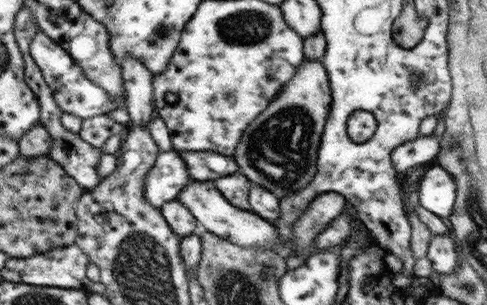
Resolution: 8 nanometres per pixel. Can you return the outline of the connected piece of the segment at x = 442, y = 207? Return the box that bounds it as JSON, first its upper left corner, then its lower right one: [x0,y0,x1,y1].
[415,165,456,220]

